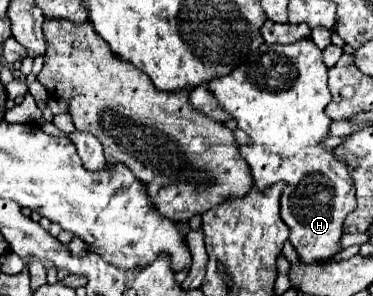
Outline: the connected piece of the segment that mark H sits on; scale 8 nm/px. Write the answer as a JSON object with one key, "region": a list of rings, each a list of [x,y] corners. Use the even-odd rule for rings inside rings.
{"region":[[[304,38],[294,44],[260,48],[230,74],[206,82],[218,106],[251,138],[252,145],[239,150],[252,170],[256,186],[264,190],[276,182],[288,184],[282,192],[280,216],[288,224],[290,242],[304,262],[332,260],[340,250],[344,216],[356,208],[348,170],[334,160],[332,150],[320,148],[332,122],[324,114],[330,102],[326,72],[320,48],[312,38]]]}

